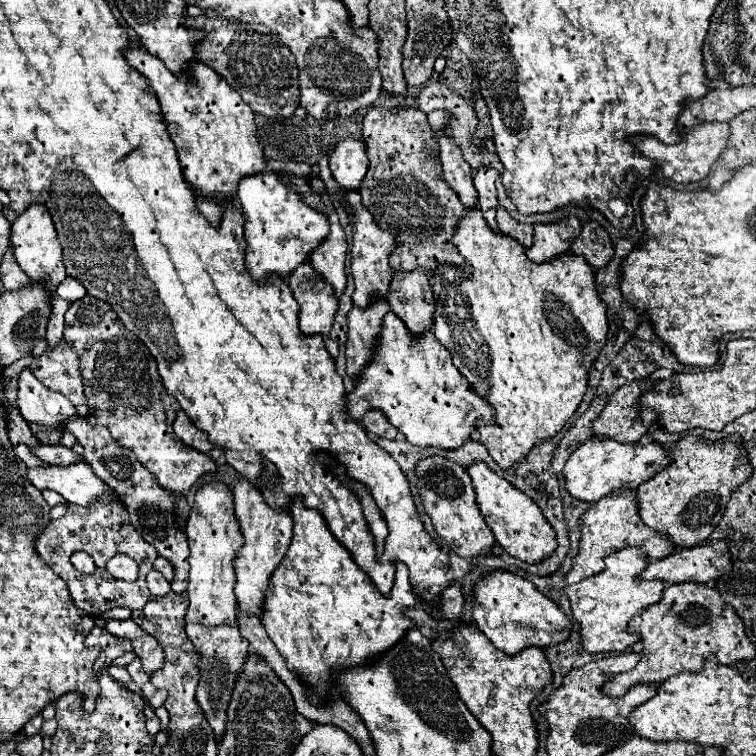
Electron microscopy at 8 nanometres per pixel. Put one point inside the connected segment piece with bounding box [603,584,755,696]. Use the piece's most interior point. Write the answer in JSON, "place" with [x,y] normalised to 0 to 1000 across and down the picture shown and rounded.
{"place":[914,823]}

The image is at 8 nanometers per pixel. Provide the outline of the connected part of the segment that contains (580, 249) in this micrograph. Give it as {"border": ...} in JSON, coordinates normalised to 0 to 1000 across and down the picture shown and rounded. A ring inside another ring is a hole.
{"border":[[[771,294],[769,310],[755,323],[758,336],[769,336],[784,354],[798,354],[811,339],[811,323],[806,310],[787,294]]]}

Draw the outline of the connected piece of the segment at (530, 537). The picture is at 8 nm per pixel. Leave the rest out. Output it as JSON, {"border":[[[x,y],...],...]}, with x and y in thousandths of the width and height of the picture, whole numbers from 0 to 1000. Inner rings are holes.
{"border":[[[623,611],[618,616],[618,624],[631,651],[634,675],[665,728],[692,743],[705,746],[724,738],[737,725],[734,701],[726,696],[716,675],[710,675],[710,667],[697,653],[689,653],[689,648],[673,640],[665,630],[655,627],[642,611]]]}

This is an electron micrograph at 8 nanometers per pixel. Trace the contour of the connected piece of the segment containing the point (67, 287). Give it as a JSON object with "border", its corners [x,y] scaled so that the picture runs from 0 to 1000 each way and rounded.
{"border":[[[91,365],[86,368],[86,373],[81,378],[75,378],[73,386],[75,386],[78,394],[83,394],[89,399],[99,399],[99,397],[112,392],[112,381],[99,368],[91,368]]]}

